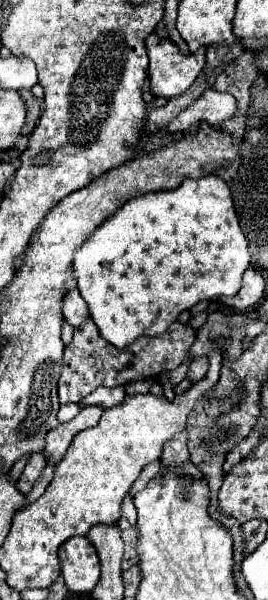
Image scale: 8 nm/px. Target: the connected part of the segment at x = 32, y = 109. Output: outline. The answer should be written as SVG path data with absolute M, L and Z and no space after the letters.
M23 91L21 93L23 101L25 101L25 107L27 107L27 119L25 119L25 125L23 125L23 133L21 135L29 135L33 129L35 129L35 123L43 111L43 105L31 95L31 91Z

